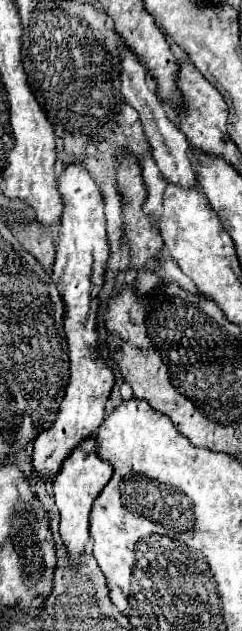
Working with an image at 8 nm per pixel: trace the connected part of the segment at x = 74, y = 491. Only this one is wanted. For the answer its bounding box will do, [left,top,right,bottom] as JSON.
[53,436,113,562]

